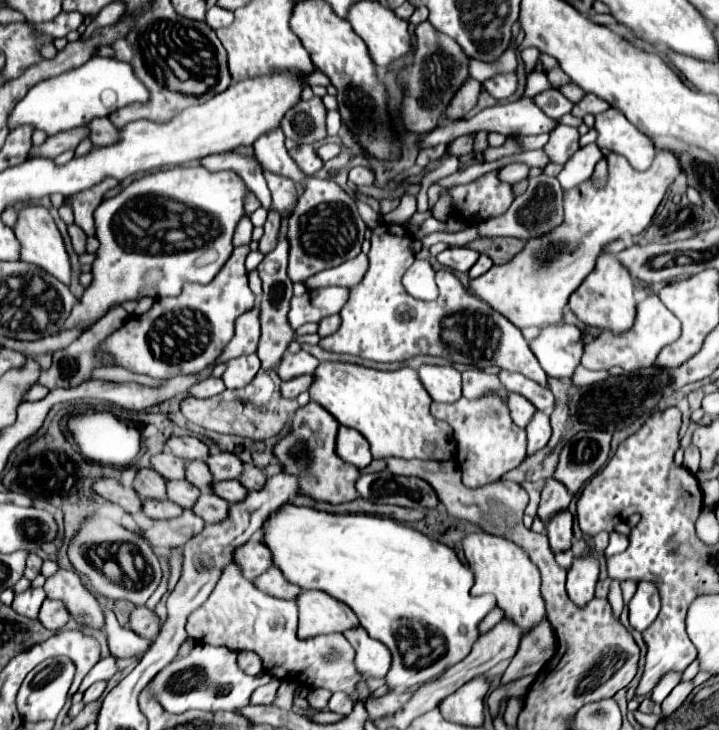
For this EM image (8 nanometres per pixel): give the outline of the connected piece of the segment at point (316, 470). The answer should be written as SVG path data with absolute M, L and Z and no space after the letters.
M309 401L305 407L299 407L293 417L291 433L285 435L273 449L277 461L283 465L287 473L299 475L301 491L317 501L329 501L333 505L347 503L357 497L355 481L359 477L359 469L355 465L343 463L335 453L335 437L339 423L331 413L319 407L315 401Z

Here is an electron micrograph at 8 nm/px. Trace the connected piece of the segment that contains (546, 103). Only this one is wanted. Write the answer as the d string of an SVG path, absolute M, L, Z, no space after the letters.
M557 89L543 91L541 95L535 97L535 101L547 113L547 117L551 117L551 119L559 119L561 115L569 113L571 107L573 107L573 103L567 97L563 97Z

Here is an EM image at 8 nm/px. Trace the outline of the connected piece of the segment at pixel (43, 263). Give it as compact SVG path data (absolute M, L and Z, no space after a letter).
M27 205L21 209L19 213L19 221L15 225L15 235L21 243L21 261L27 261L31 265L39 265L41 269L45 269L47 273L51 273L53 277L57 277L61 283L69 285L71 283L71 261L69 261L69 253L65 249L63 237L53 221L53 217L49 215L49 211L45 207L39 205Z

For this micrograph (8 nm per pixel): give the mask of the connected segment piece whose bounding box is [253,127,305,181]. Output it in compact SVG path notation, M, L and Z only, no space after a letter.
M279 127L273 129L271 133L265 133L263 137L259 137L253 143L253 149L255 149L255 155L259 157L259 161L263 163L265 169L269 169L277 175L285 175L293 181L305 179L305 175L299 171L299 167L291 159L289 151L285 147L285 135Z

